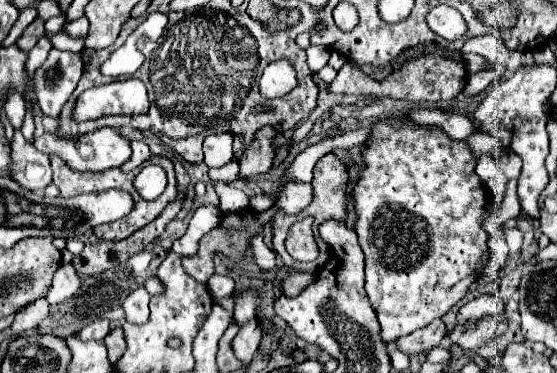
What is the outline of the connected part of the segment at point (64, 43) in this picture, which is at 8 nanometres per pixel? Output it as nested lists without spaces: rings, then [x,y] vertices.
[[[45,32],[52,45],[60,50],[68,50],[74,53],[79,53],[84,47],[84,39],[74,39],[63,32],[50,33]]]

